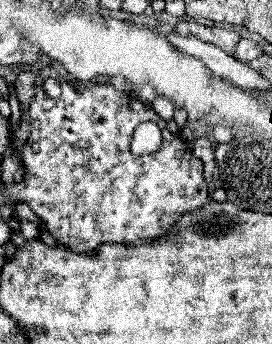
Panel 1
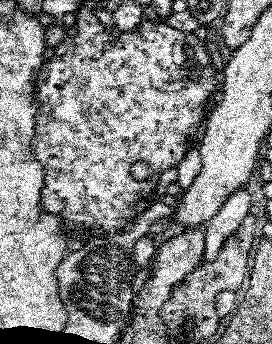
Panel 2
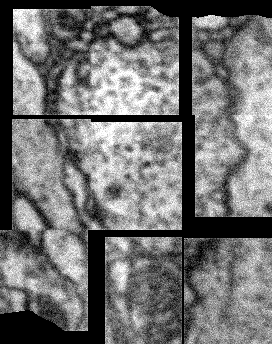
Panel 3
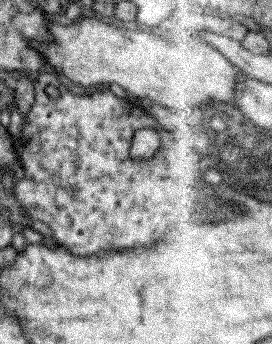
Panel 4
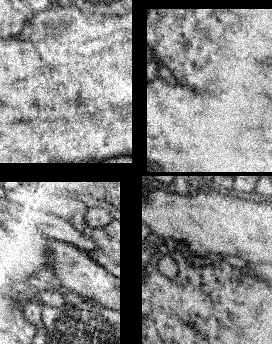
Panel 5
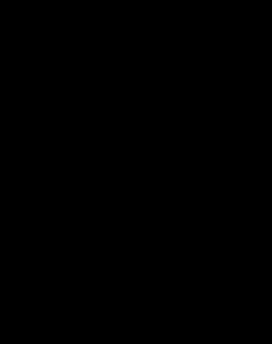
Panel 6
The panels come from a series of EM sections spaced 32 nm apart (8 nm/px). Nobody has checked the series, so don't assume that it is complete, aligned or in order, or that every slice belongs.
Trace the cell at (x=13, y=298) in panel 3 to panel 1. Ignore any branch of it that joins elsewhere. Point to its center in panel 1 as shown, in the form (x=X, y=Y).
(x=247, y=50)

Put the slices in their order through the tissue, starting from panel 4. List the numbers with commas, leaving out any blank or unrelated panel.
4, 1, 5, 2, 3

